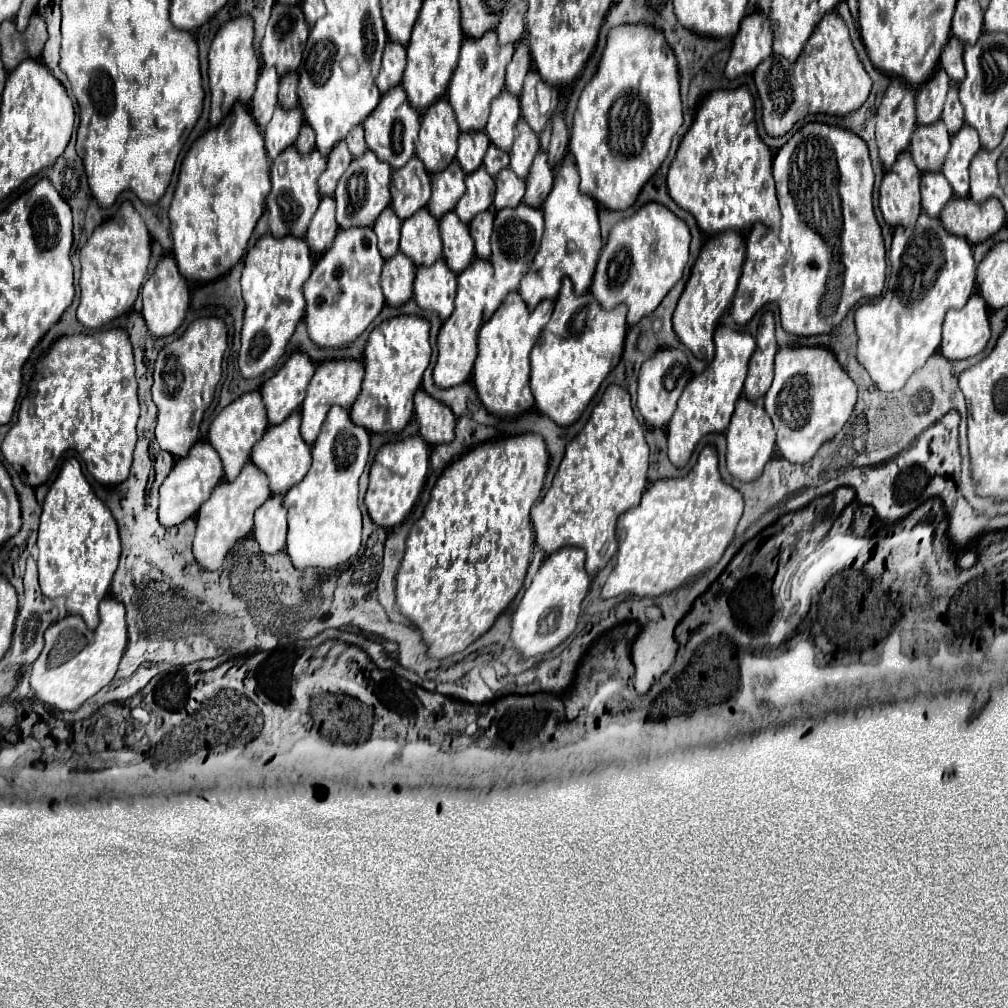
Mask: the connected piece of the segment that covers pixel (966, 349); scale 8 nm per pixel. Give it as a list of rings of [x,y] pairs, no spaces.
[[[972,294],[964,308],[950,310],[946,314],[940,354],[948,360],[972,358],[986,348],[988,338],[988,306],[982,296]]]

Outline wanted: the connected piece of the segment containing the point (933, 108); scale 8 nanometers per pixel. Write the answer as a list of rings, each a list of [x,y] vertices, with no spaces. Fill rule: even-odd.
[[[940,68],[922,88],[916,92],[916,118],[918,124],[934,124],[942,116],[944,100],[950,88],[950,78]]]

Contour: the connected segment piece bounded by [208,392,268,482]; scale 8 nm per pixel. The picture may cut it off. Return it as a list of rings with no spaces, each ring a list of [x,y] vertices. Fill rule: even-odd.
[[[248,392],[242,394],[238,400],[234,400],[232,404],[228,404],[210,424],[210,432],[208,432],[208,442],[214,446],[214,450],[220,454],[222,464],[224,464],[224,478],[226,482],[234,480],[238,476],[238,472],[242,470],[242,466],[250,460],[252,448],[254,444],[264,436],[268,428],[268,420],[266,420],[266,410],[260,398],[260,392]]]

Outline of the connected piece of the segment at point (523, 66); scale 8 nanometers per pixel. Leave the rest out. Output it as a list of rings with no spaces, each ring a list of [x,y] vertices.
[[[522,38],[516,44],[516,52],[512,62],[508,64],[508,72],[506,72],[506,90],[514,96],[520,96],[522,92],[522,84],[526,78],[526,72],[530,72],[532,68],[532,60],[530,60],[530,48],[528,48],[528,40]]]

